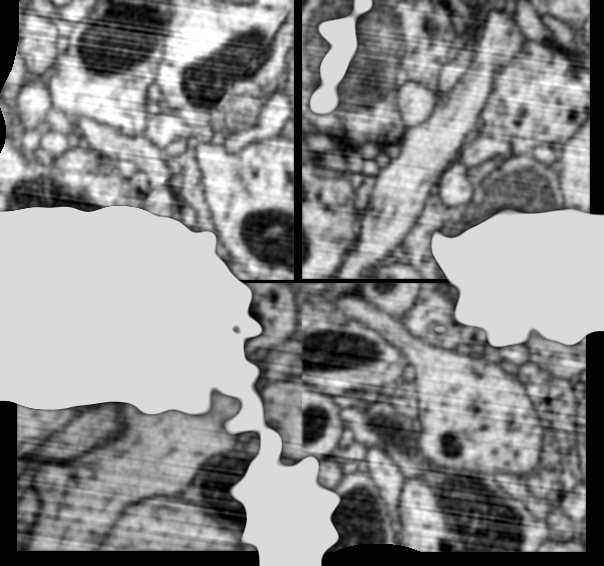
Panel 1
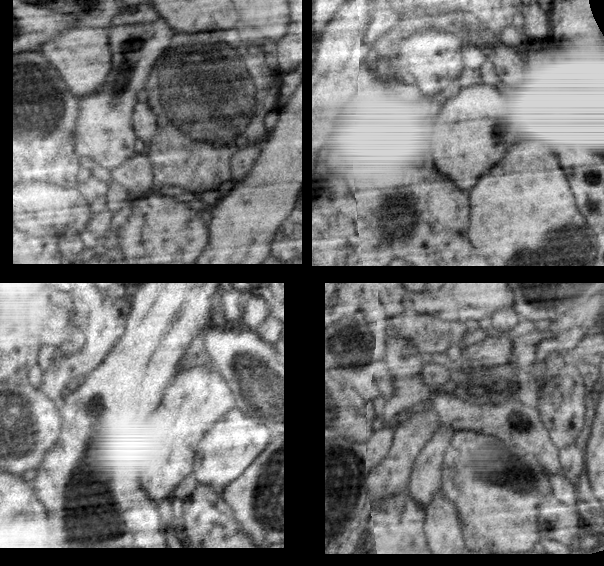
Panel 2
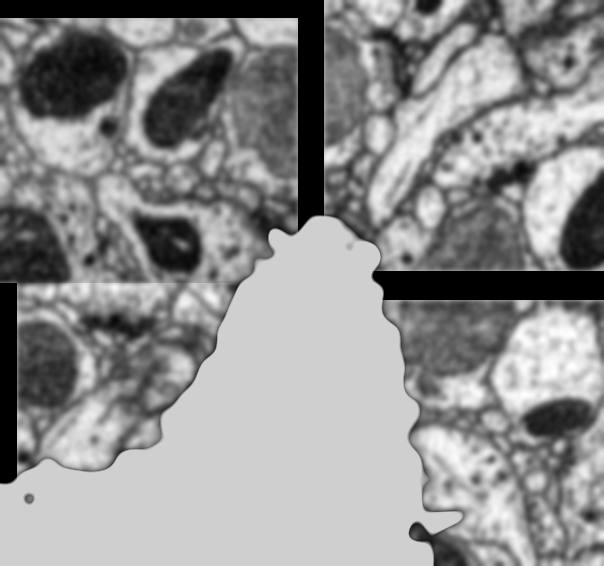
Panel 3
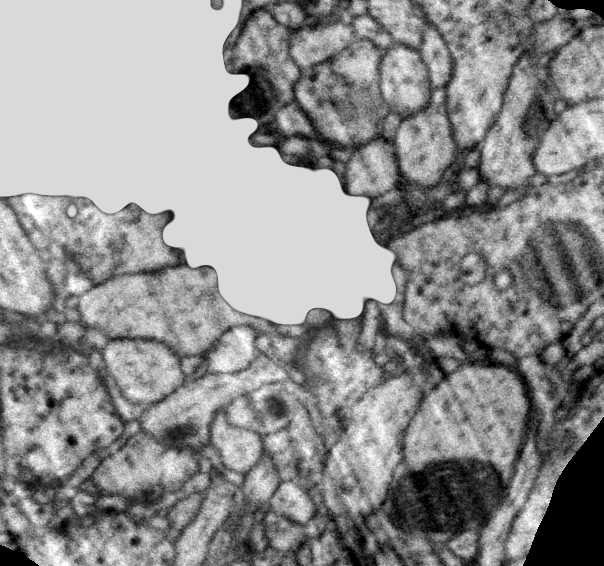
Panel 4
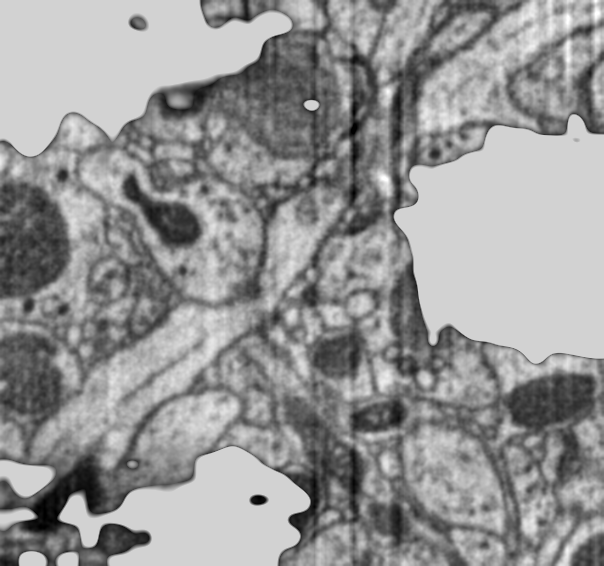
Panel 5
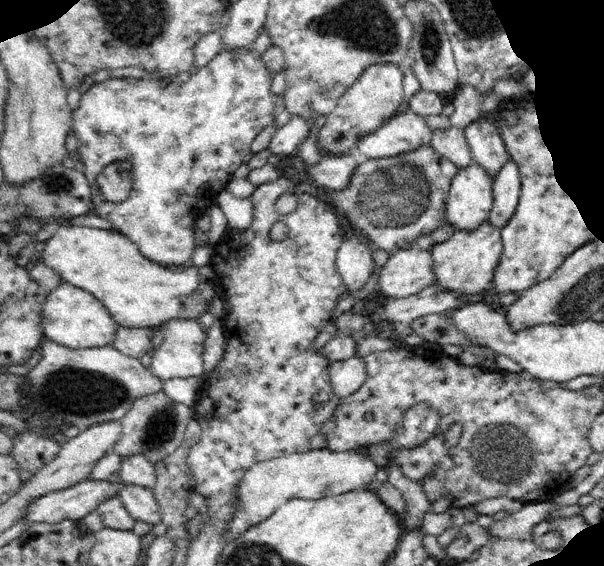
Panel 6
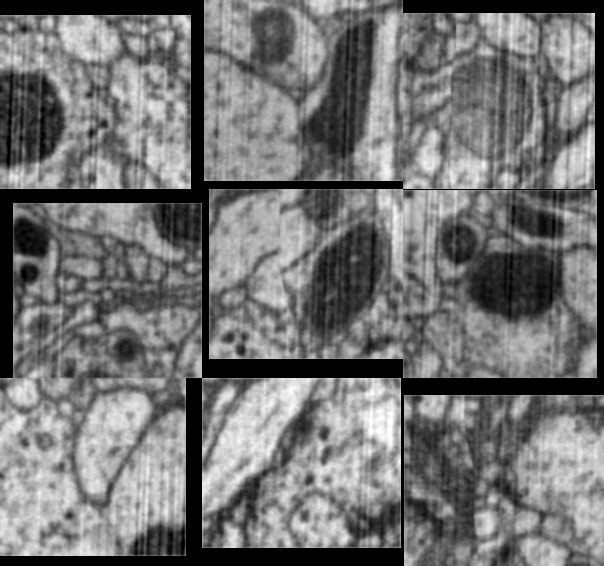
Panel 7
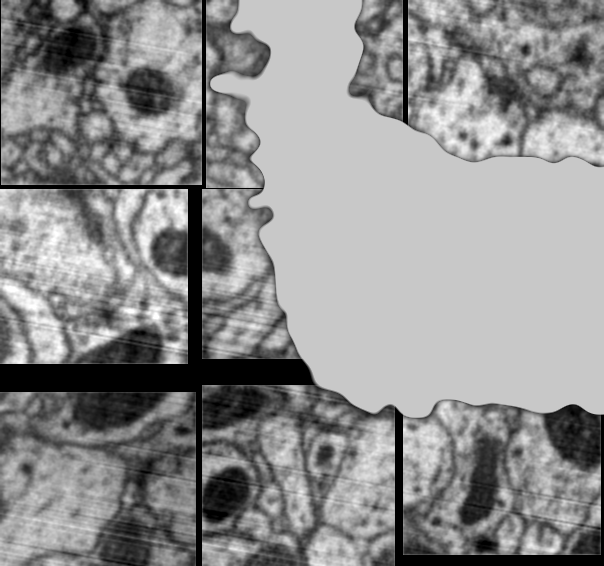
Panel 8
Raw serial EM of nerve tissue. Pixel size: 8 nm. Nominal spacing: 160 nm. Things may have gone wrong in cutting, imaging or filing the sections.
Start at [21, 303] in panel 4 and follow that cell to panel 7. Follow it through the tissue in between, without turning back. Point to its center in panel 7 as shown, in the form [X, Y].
[271, 36]

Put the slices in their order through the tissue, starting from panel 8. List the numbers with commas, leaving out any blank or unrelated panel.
8, 1, 3, 5, 2, 7, 6, 4

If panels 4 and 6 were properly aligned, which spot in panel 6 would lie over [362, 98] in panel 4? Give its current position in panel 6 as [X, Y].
[420, 204]

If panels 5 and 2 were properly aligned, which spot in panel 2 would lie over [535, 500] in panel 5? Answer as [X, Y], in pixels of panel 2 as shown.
[567, 376]

